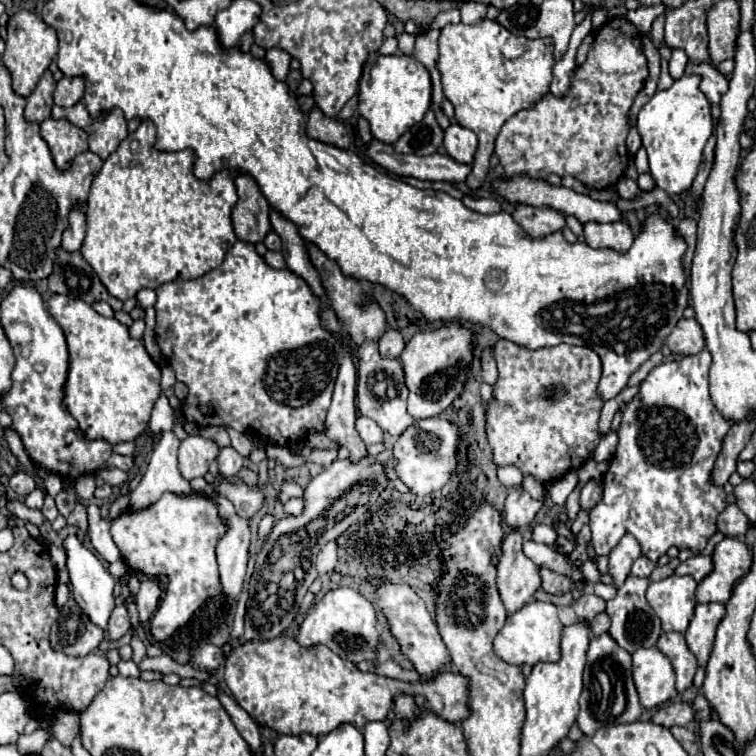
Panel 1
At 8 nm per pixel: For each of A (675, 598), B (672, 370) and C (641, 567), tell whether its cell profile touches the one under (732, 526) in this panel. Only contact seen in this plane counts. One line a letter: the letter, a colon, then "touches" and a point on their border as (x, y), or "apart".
A: apart
B: touches (717, 517)
C: apart

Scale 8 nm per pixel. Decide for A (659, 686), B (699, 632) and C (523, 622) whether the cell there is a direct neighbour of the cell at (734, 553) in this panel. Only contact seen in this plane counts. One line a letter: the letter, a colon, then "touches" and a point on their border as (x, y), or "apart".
A: apart
B: touches (712, 601)
C: apart

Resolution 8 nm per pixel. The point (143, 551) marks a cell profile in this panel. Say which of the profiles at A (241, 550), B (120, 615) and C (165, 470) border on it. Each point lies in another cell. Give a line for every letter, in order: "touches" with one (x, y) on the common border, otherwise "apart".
A: touches (216, 541)
B: apart
C: touches (157, 500)

